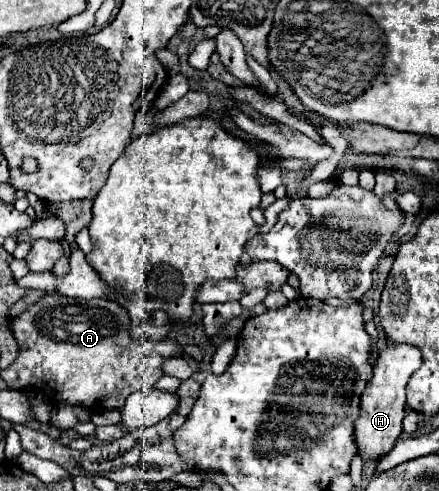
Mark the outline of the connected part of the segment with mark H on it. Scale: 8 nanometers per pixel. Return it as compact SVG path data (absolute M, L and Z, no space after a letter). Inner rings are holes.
M388 343L380 353L374 377L368 381L362 399L360 399L360 415L354 423L354 439L358 445L358 453L364 459L386 455L402 433L402 419L406 415L406 383L410 375L422 365L422 355L418 347L408 343Z

